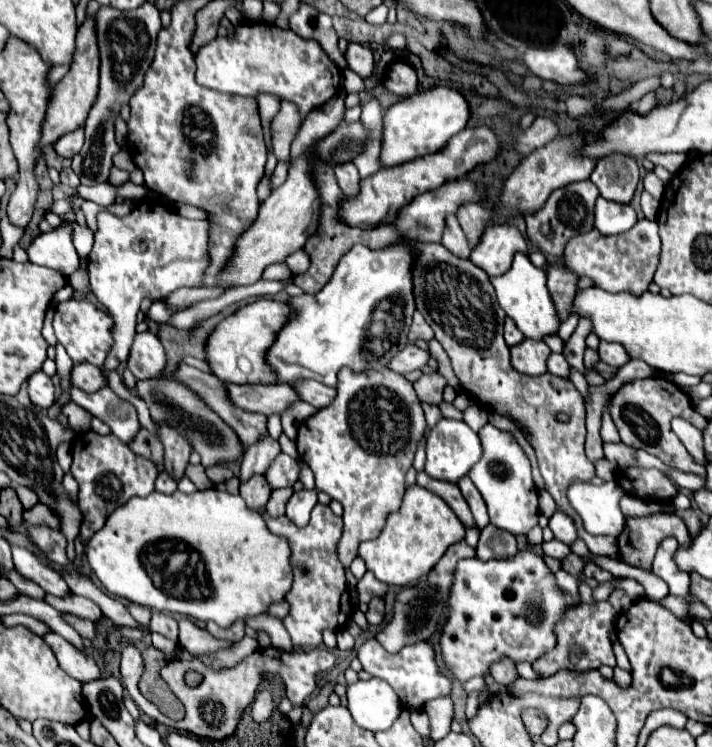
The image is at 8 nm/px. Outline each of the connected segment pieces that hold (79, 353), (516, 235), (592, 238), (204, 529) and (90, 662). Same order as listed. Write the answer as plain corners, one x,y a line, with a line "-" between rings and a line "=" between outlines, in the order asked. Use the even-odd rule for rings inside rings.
68,300
68,302
62,302
56,306
56,314
54,314
56,338
66,348
66,352
74,360
74,364
88,362
88,364
102,368
104,360
110,352
110,346
114,342
112,328
114,328
112,316
104,308
98,308
96,304
92,304
88,300
=
490,224
478,246
472,248
470,260
488,276
498,276
510,270
514,254
528,254
528,244
514,224
=
640,220
634,224
634,228
630,228
630,232
618,236
602,236
596,230
574,236
574,240
570,240
566,246
564,258
566,268
578,272
578,276
590,276
596,286
608,292
632,292
638,296
648,290
660,260
658,224
652,220
=
216,488
198,490
194,494
160,494
152,492
144,498
132,498
128,504
116,508
102,526
100,532
96,532
88,546
86,546
86,558
98,576
98,580
104,584
104,588
124,600
130,600
140,606
148,606
158,612
172,612
182,614
198,622
216,622
222,628
230,628
236,620
246,620
258,614
268,612
268,608
274,602
282,602
286,596
286,590
290,590
292,584
292,568
290,568
290,546
284,536
272,534
262,520
262,516
254,510
250,510
242,496
234,496
-
164,540
178,540
186,546
192,546
194,552
198,552
198,564
196,564
196,576
192,574
192,584
184,584
188,592
180,592
180,596
194,596
198,592
208,592
208,598
164,598
164,588
158,588
146,568
146,556
148,546
154,546
=
50,632
44,636
46,644
52,648
54,656
58,658
60,668
76,678
78,682
90,682
90,680
98,680
100,678
100,668
94,662
94,658
82,650
78,650
74,644
70,644
68,640
64,640
60,634

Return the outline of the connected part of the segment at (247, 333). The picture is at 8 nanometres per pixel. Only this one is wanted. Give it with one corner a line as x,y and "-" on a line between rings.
262,298
222,320
214,328
206,346
208,364
212,372
222,382
232,382
232,384
266,384
266,386
276,384
278,380
274,380
274,372
270,372
270,366
266,364
266,348
274,344
274,336
278,336
282,324
290,320
290,316
294,316
294,312
286,308
286,302

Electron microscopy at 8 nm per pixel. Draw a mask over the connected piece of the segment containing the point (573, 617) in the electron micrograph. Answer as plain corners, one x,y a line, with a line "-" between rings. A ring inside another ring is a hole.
598,602
594,606
590,604
578,604
564,612
562,620
556,624
556,646
546,652
546,656
538,658
534,662
534,670
548,678
554,676
560,670
596,670
600,666
616,666
614,650
608,638
608,632
614,628
616,610
610,606
610,602

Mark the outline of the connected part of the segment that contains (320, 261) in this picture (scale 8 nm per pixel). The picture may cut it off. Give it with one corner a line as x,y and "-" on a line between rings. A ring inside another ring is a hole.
316,162
316,164
314,164
314,180
316,180
316,184
318,184
318,192
320,192
320,198
322,198
322,226
320,226
322,230
320,230
320,234
318,234
314,240
310,238
310,240
306,242
306,246
304,246
304,250
306,250
306,254
308,254
308,258
310,258
308,270
302,272
302,274
292,276
292,282
294,282
298,288
302,288
306,294
316,294
316,292
320,292
320,290
328,284
328,280
332,278
332,274
334,274
334,270
336,270
340,258
342,258
354,244
360,242
360,244
364,244
364,246
376,250
376,248
384,248
384,246
388,246
388,244
392,244
392,242
398,240
398,232
392,230
392,226
380,226
380,228
372,228
372,230
362,230
362,228
352,228
352,226
348,226
348,224
340,218
338,206
340,206
344,194
342,194
342,190
340,190
338,184
336,184
334,170
332,170
330,166

